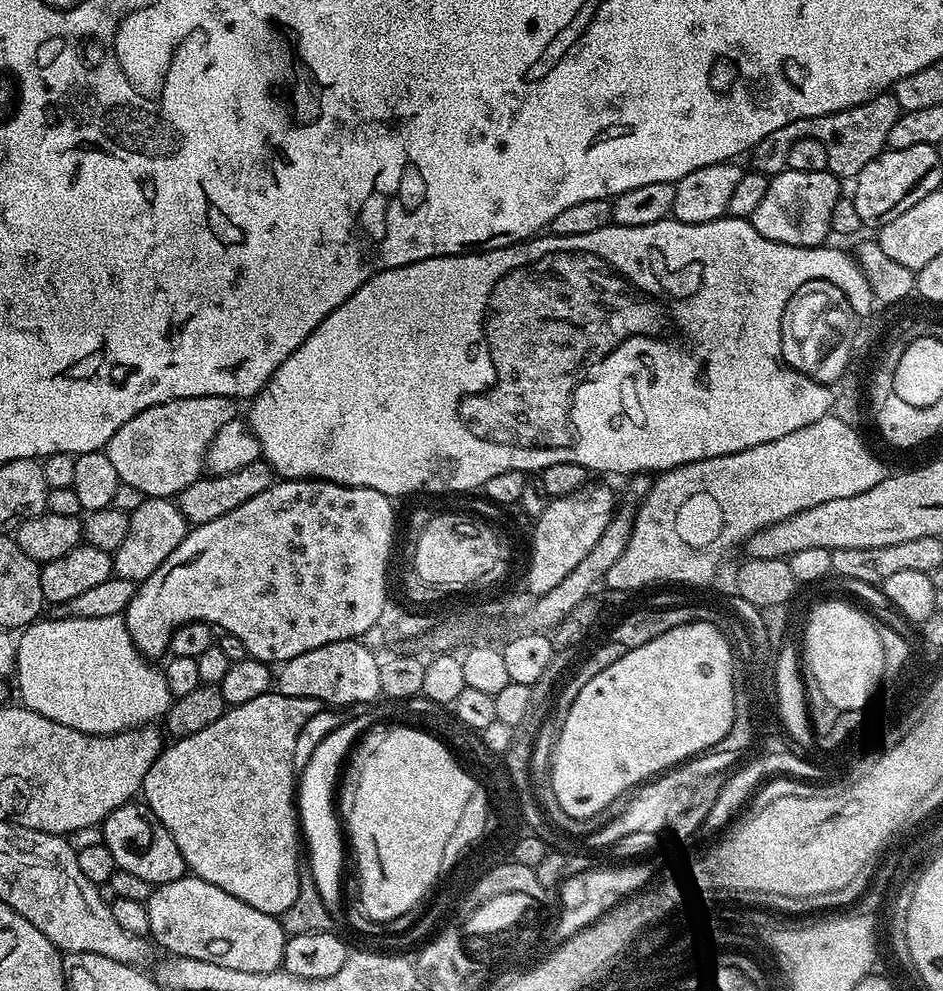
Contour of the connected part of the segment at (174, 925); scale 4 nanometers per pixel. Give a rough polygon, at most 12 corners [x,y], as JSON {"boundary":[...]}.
{"boundary":[[194,874],[155,887],[151,937],[173,957],[283,965],[281,921]]}

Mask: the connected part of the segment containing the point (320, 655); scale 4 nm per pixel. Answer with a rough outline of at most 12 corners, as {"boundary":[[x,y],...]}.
{"boundary":[[339,640],[279,665],[275,691],[328,704],[381,699],[377,653]]}

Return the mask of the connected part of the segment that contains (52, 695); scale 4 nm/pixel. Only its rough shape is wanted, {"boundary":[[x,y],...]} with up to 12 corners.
{"boundary":[[123,615],[21,631],[25,707],[113,736],[166,717]]}

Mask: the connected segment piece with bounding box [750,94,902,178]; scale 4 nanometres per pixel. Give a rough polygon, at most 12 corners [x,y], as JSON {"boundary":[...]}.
{"boundary":[[881,94],[828,116],[790,122],[750,153],[757,172],[788,168],[807,136],[827,171],[856,177],[888,148],[902,109]]}

